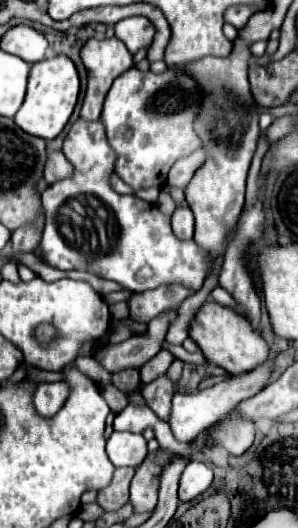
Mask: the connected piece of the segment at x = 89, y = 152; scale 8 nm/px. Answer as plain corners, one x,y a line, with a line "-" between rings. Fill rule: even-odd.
78,118
64,138
62,152
66,160
74,166
74,170
68,178
54,182
40,196
46,216
40,254
48,266
58,270
86,270
100,278
114,280
130,292
146,292
160,284
174,284
174,282
186,284
188,288
194,290
202,288
202,282
210,270
210,262
206,262
202,246
198,246
194,240
182,242
180,238
176,238
170,228
170,218
166,218
158,210
158,206
152,206
150,202
140,200
138,196
122,196
112,190
110,176
114,174
116,154
114,150
110,150
102,120
86,122
84,118

